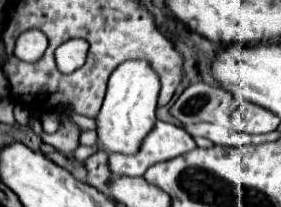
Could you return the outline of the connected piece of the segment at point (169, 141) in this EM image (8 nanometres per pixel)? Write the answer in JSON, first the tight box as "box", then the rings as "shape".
{"box":[110,120,196,176],"shape":[[[158,120],[154,130],[144,138],[138,154],[110,154],[110,170],[122,176],[142,176],[150,166],[172,160],[194,148],[196,142],[180,126]]]}

